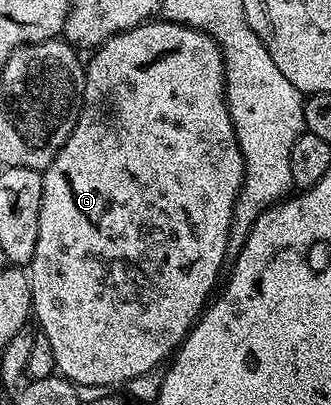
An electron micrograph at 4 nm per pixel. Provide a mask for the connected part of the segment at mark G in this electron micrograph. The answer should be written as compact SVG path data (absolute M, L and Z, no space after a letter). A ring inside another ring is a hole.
M151 19L141 25L137 25L135 29L129 29L123 33L117 33L114 37L109 37L103 45L99 45L93 50L92 56L94 58L88 61L88 64L85 66L86 79L82 82L82 107L78 111L76 127L72 131L72 135L68 135L64 147L60 147L56 159L52 159L50 166L42 173L42 198L40 199L38 238L36 239L36 251L32 255L28 266L30 304L32 306L33 320L35 322L38 320L38 325L42 328L39 329L41 336L46 337L48 343L52 343L54 368L61 376L65 377L68 381L73 381L75 386L78 387L83 387L82 385L125 386L132 379L144 375L144 371L159 368L163 364L163 361L181 345L187 333L190 332L190 326L198 320L204 306L211 300L212 294L219 284L218 272L222 269L222 263L226 255L226 245L228 246L230 241L230 227L234 224L234 204L238 198L238 192L242 190L242 180L246 174L246 168L244 167L244 159L238 146L236 133L232 127L230 112L226 106L226 71L222 64L222 50L219 42L215 41L209 33L201 33L199 29L193 29L190 25L178 25L174 21Z

